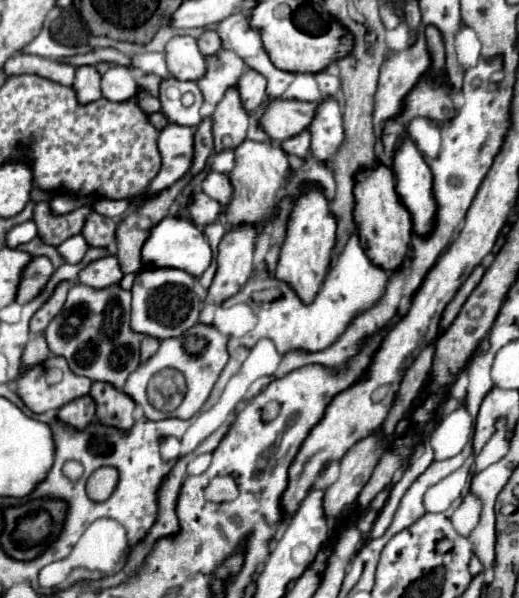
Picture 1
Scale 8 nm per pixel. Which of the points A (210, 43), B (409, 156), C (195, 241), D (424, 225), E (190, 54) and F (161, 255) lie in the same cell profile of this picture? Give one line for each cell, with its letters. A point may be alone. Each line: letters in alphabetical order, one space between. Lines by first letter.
A
B D
C F
E

